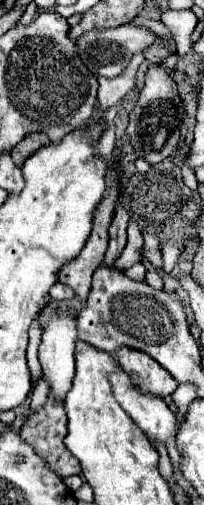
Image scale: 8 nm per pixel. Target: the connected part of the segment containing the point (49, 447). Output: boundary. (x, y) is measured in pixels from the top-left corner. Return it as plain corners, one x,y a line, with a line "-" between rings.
48,399
44,409
30,415
20,429
20,437
32,445
44,463
62,479
82,473
78,459
64,445
66,421
64,403

